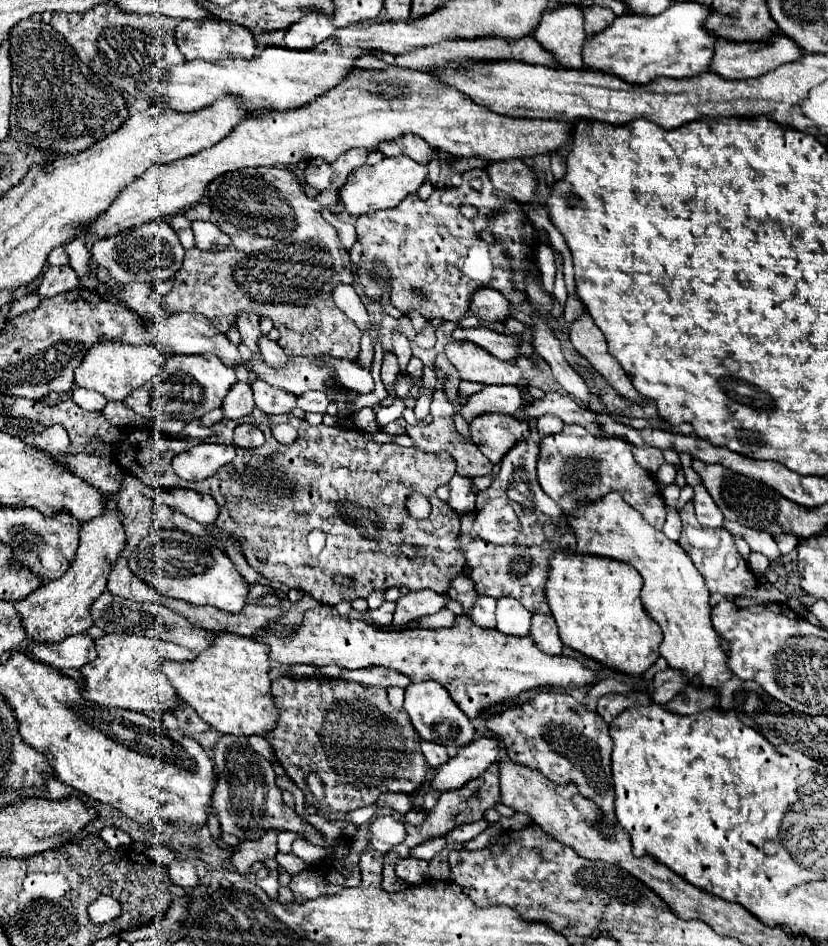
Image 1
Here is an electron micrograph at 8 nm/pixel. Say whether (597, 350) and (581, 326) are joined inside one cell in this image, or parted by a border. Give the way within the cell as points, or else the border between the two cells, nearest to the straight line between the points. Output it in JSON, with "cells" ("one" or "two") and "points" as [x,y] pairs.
{"cells":"one","points":[[589,337]]}

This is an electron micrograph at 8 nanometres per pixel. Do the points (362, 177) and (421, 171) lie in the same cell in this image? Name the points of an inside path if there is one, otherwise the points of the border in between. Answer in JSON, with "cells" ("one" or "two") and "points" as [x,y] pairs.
{"cells":"one","points":[[389,176]]}

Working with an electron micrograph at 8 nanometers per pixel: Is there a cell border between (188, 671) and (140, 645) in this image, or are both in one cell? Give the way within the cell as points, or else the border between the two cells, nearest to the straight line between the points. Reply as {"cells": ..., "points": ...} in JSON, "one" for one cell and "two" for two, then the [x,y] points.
{"cells":"two","points":[[179,701],[176,690],[171,686],[171,683],[169,682],[167,675],[160,669],[161,662],[193,661],[197,657],[197,653]]}

